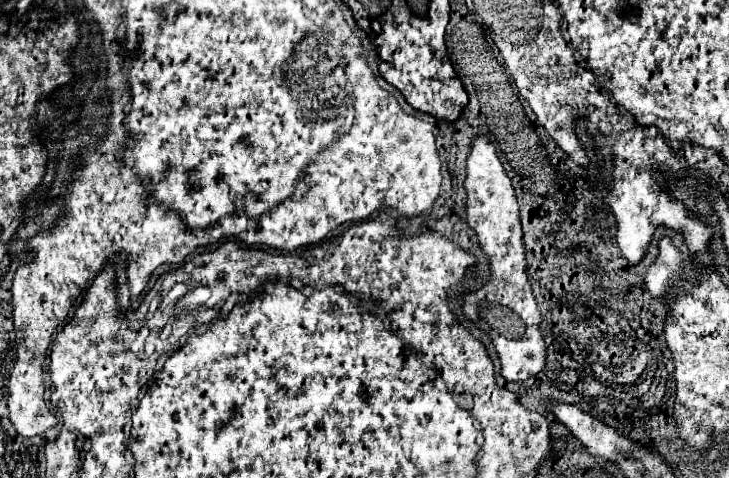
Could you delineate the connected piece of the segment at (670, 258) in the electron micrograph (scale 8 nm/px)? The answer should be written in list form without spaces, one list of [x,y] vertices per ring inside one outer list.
[[[670,238],[660,240],[660,254],[646,272],[646,292],[666,296],[676,280],[682,278],[682,254]]]

